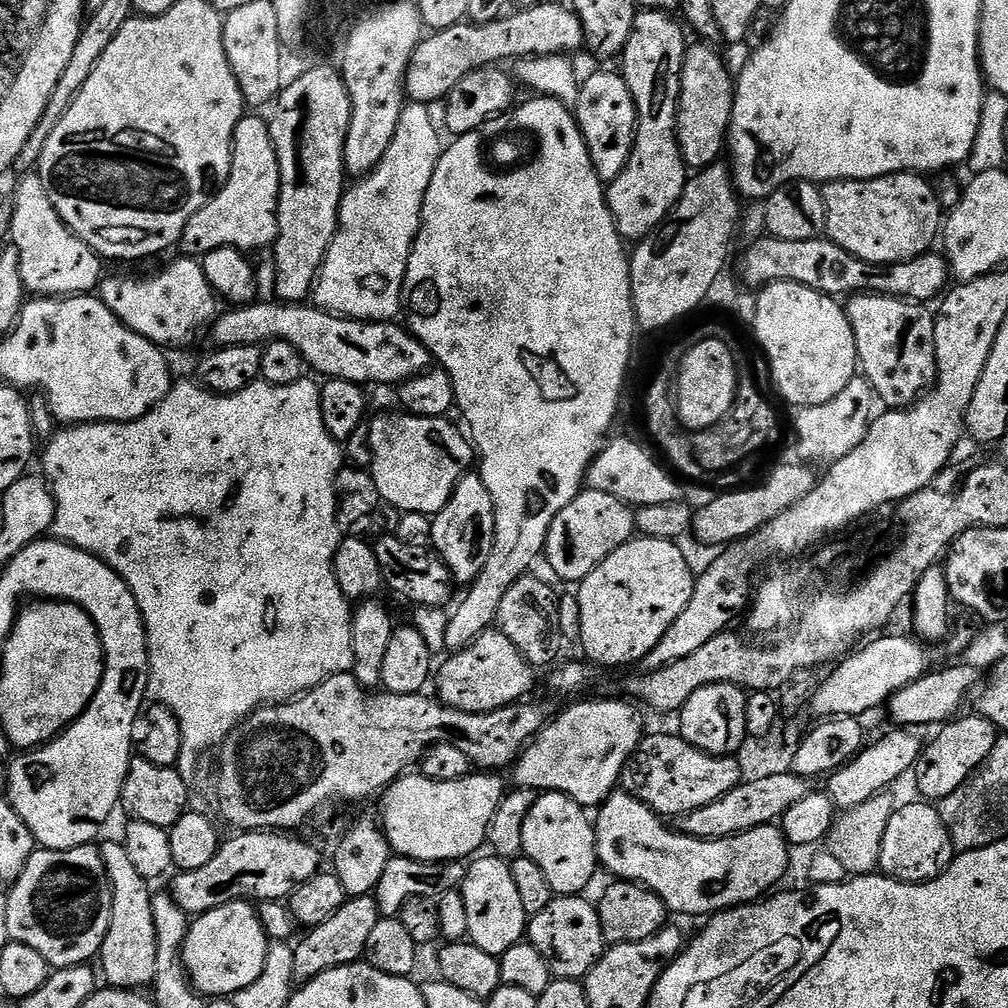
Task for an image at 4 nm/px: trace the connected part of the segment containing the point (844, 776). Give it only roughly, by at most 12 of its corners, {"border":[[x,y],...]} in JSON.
{"border":[[892,731],[827,777],[840,812],[891,789],[922,740]]}

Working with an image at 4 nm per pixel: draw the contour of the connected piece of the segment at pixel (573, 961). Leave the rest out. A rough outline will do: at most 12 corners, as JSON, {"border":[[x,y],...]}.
{"border":[[556,896],[527,943],[557,980],[583,981],[606,951],[597,905]]}

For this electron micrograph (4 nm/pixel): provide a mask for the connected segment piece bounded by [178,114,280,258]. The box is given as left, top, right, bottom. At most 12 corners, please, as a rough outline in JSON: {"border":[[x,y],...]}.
{"border":[[246,114],[228,179],[190,218],[179,251],[275,241],[278,156]]}

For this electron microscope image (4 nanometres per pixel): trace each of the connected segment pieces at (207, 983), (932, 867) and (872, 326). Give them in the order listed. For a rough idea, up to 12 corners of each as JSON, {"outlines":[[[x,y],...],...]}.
{"outlines":[[[255,903],[197,916],[184,943],[192,987],[232,998],[266,966]],[[901,803],[879,871],[927,884],[954,859],[939,807]],[[898,296],[847,301],[856,358],[888,410],[936,382],[933,313]]]}

